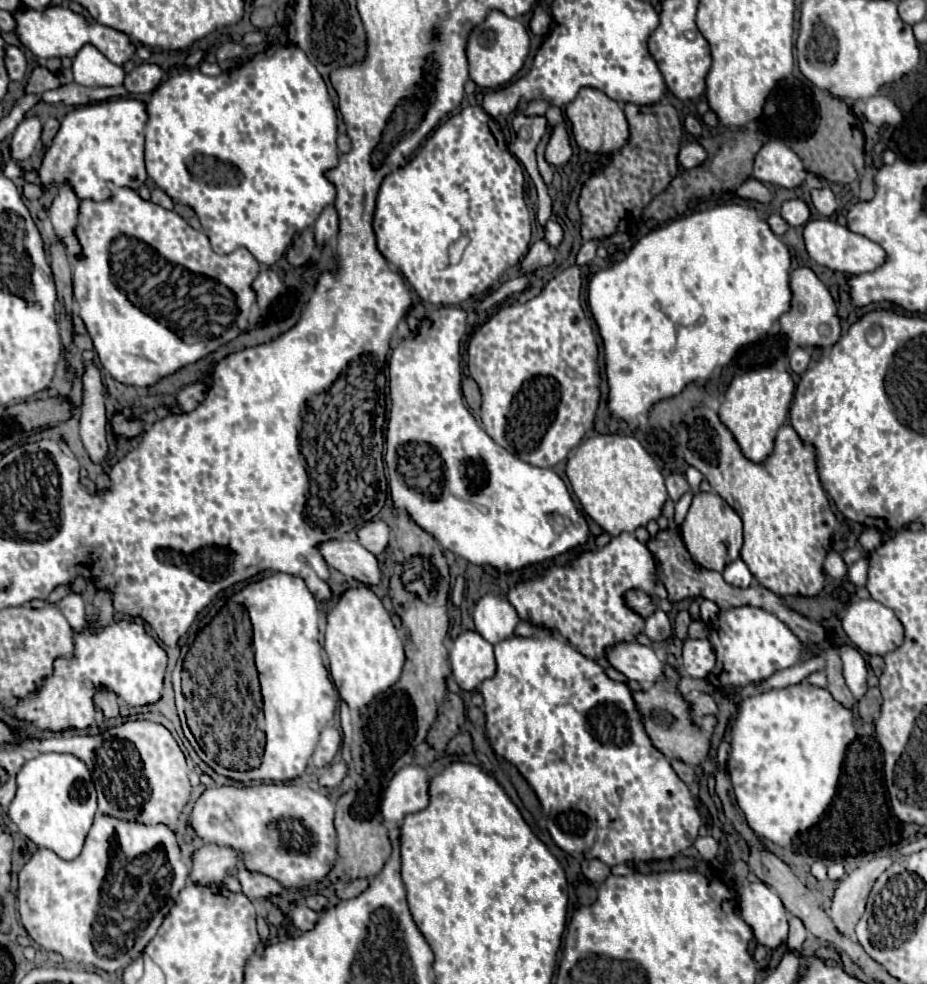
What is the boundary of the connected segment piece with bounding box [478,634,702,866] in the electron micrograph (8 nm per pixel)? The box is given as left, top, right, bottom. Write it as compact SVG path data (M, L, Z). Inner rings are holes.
M548 634L544 640L532 640L532 638L518 638L512 636L504 642L498 642L494 646L494 654L496 654L496 664L498 670L492 678L484 680L478 688L478 692L484 696L484 712L486 712L486 734L488 740L494 748L494 752L502 758L506 758L510 764L514 764L520 774L528 780L528 784L532 786L532 790L536 792L544 816L546 816L546 824L550 830L550 836L554 838L554 842L568 854L572 854L574 858L598 858L608 866L616 866L616 864L626 864L626 862L646 862L646 860L664 860L664 858L672 858L674 854L684 852L688 846L694 844L694 840L698 838L698 828L702 824L702 816L696 808L696 802L690 794L690 788L676 776L676 772L672 770L668 758L654 748L654 744L650 742L648 734L644 732L644 724L642 724L642 716L636 708L634 702L634 692L630 690L628 684L624 682L614 682L612 678L608 678L608 674L604 672L604 668L596 662L590 660L586 656L582 656L576 648L572 648L570 644L566 644L562 638Z

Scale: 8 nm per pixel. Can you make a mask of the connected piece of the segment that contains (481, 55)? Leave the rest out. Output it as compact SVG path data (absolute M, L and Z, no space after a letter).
M490 10L486 20L470 32L470 38L466 44L470 80L478 88L498 88L510 82L516 76L516 72L522 68L528 56L528 48L530 48L528 28L520 20L508 18L500 10Z

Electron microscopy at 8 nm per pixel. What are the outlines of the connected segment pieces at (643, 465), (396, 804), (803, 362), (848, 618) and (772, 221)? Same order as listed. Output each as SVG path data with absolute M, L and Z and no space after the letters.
M598 434L584 440L568 458L566 476L584 512L610 536L618 536L620 532L632 534L638 526L658 520L668 500L660 468L634 436Z
M406 766L394 774L382 798L382 820L402 824L406 814L428 806L430 774L420 766Z
M796 348L792 352L792 358L790 358L790 368L796 372L796 374L802 374L806 368L808 368L808 362L810 362L810 354L806 348Z
M872 598L852 602L842 618L842 628L868 656L884 656L904 642L902 622L888 606Z
M770 214L770 216L768 216L768 226L770 226L770 230L774 230L774 234L778 234L778 236L784 236L784 232L788 230L788 224L780 218L780 214Z

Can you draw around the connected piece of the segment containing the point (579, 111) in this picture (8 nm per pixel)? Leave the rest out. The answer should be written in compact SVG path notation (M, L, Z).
M582 88L574 98L574 102L566 106L566 118L572 126L576 144L586 152L612 154L618 152L628 142L628 122L624 110L618 106L618 102L614 102L596 88Z

